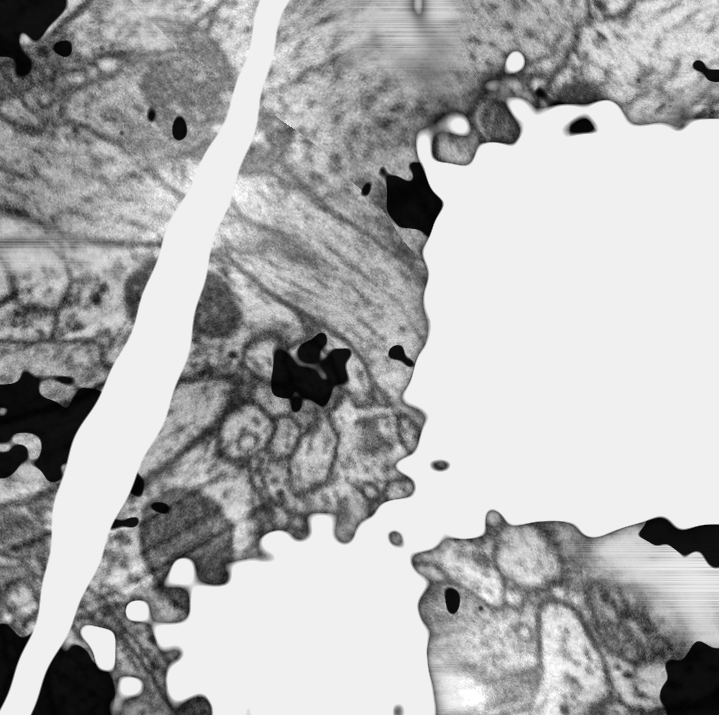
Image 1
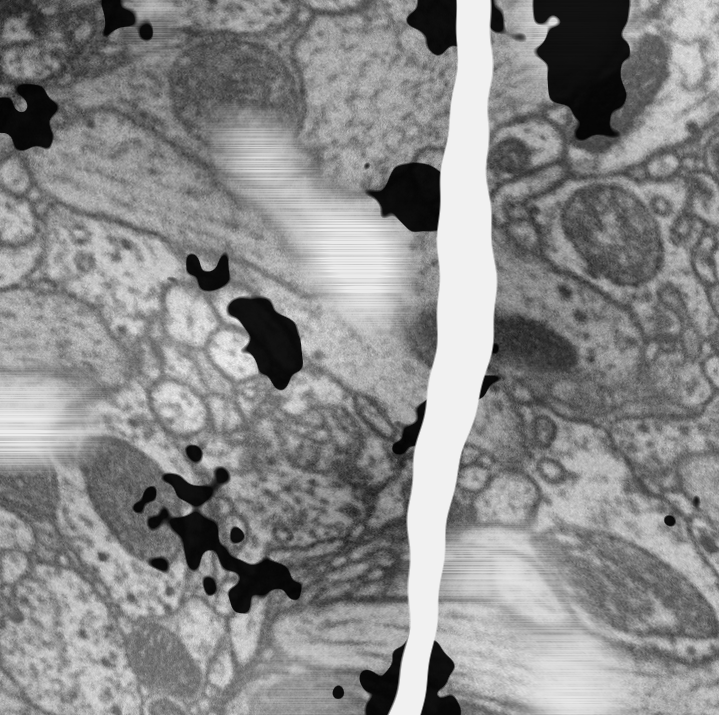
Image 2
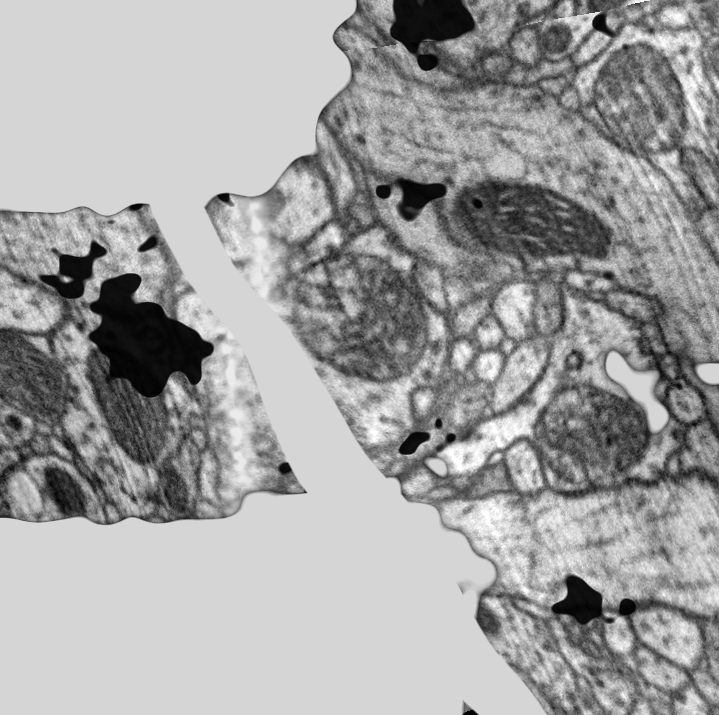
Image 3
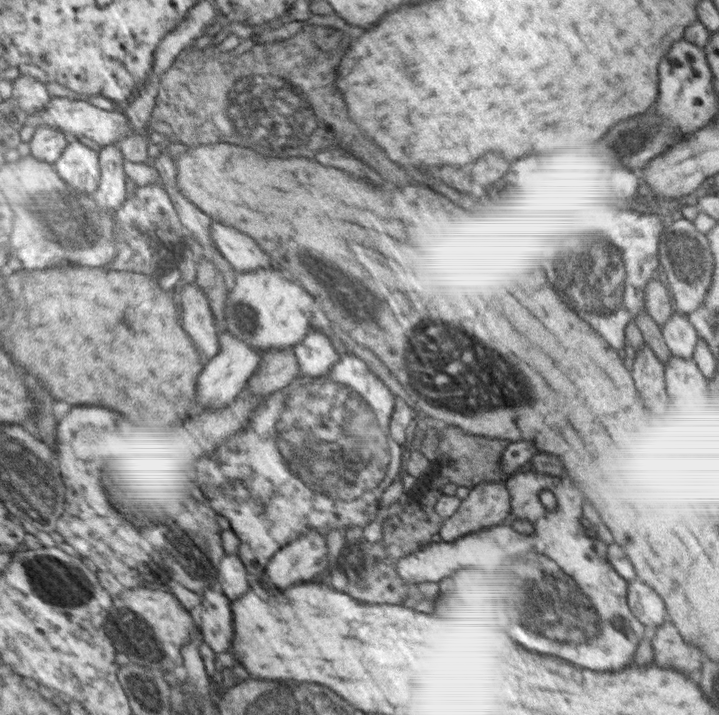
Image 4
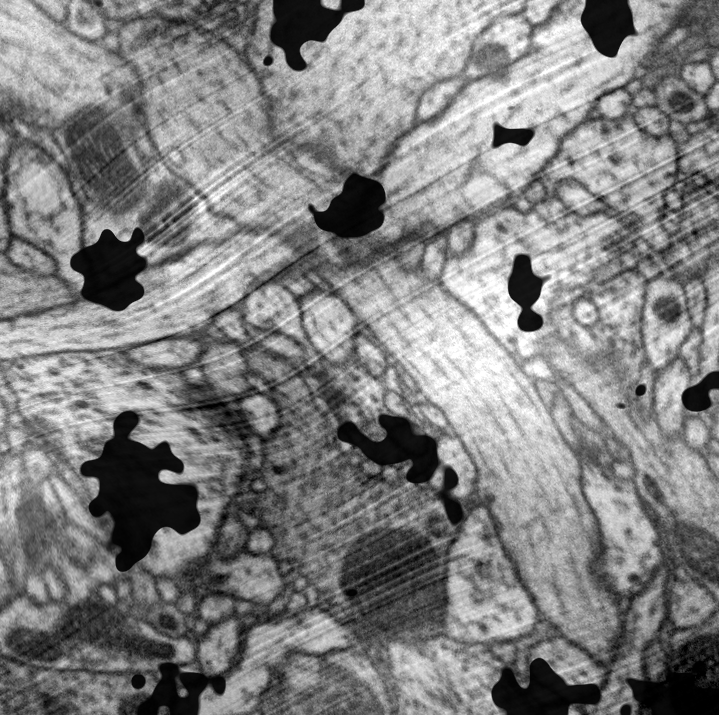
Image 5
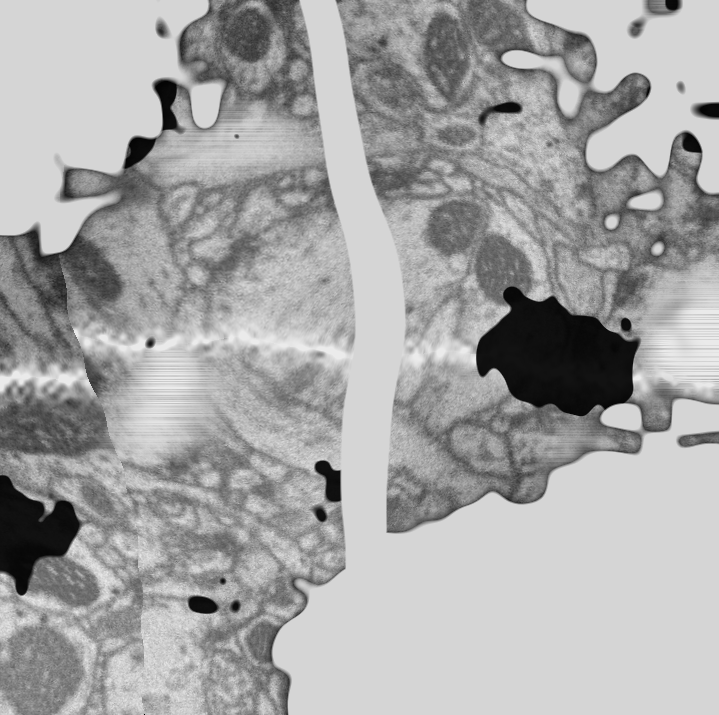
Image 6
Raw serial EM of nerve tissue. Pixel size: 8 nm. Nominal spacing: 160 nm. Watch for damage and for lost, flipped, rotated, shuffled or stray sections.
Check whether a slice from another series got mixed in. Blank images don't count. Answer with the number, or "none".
6

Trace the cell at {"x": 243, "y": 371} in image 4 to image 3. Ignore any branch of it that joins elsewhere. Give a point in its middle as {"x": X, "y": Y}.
{"x": 202, "y": 313}

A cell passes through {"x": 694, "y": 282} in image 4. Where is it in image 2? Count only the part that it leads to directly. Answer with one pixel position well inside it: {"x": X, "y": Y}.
{"x": 709, "y": 204}

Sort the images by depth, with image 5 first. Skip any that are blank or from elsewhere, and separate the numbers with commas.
5, 1, 2, 3, 4

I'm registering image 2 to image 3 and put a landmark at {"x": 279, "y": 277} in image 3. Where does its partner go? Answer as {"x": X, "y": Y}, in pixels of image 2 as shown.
{"x": 244, "y": 402}

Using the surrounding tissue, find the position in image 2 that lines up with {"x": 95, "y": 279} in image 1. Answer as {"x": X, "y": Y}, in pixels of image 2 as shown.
{"x": 67, "y": 242}

